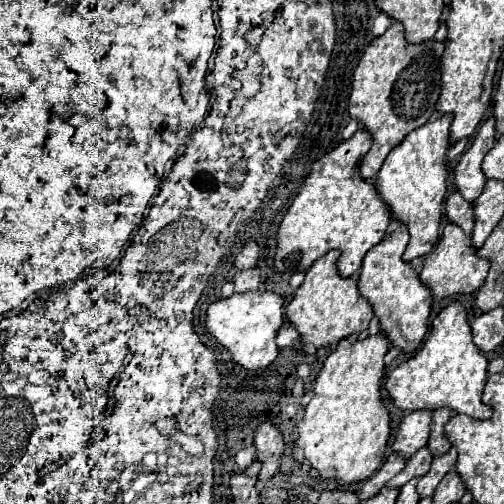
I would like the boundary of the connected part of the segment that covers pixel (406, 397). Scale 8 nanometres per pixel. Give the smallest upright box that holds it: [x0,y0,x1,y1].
[386,301,492,419]

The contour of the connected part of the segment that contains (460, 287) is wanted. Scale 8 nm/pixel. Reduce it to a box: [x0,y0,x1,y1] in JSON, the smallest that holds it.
[420,223,490,297]

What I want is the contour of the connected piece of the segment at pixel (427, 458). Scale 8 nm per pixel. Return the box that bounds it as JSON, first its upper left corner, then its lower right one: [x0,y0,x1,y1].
[388,447,434,487]

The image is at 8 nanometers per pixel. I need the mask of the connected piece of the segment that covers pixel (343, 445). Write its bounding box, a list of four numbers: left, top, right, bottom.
[296,331,390,485]

